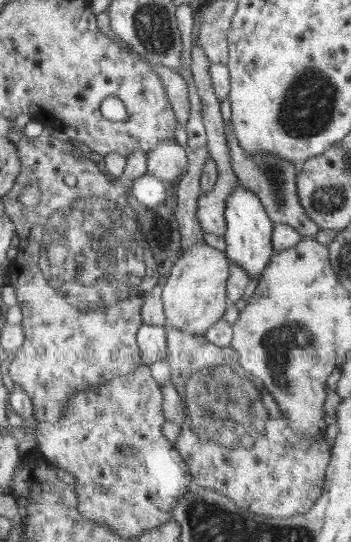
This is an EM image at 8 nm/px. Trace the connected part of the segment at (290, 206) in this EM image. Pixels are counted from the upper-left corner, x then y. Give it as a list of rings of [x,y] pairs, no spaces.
[[[229,122],[226,133],[229,136],[227,143],[230,147],[230,159],[235,175],[239,178],[239,184],[249,188],[262,202],[266,214],[273,221],[273,224],[284,223],[297,231],[300,237],[315,237],[319,229],[318,225],[306,215],[305,209],[300,204],[297,194],[297,170],[293,162],[288,162],[283,158],[273,156],[267,152],[257,152],[257,154],[247,154],[238,139],[235,138]]]

